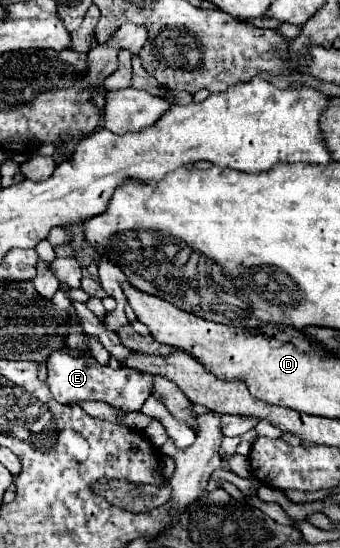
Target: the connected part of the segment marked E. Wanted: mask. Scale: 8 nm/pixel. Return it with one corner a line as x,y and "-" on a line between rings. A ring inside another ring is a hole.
54,351
48,359
46,359
46,367
48,367
48,387
54,395
54,399
58,403
68,403
68,401
84,401
84,399
92,399
92,401
106,401
112,407
118,407
120,411
140,411
144,401
150,397
152,387
154,387
154,377
134,371
134,369
112,369
108,365
100,365
98,361
94,361
94,357
86,355
86,357
76,357
64,351

